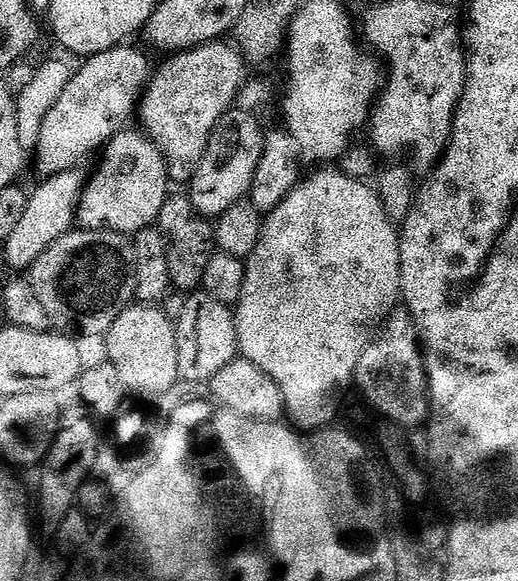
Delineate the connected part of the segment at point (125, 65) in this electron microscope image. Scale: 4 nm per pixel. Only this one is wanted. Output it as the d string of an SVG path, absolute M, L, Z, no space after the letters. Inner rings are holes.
M120 45L90 56L80 71L72 74L69 85L57 97L57 105L49 109L45 125L33 152L40 176L73 171L82 159L98 152L114 135L128 126L136 114L143 92L153 74L153 63L143 51L132 45Z

